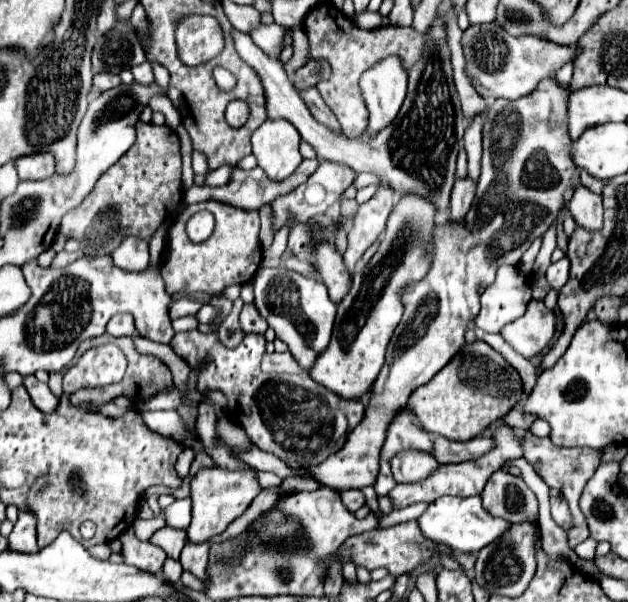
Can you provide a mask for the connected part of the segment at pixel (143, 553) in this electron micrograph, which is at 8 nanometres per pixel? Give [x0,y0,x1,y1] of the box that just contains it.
[121,529,165,573]

